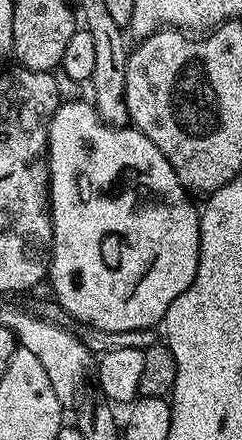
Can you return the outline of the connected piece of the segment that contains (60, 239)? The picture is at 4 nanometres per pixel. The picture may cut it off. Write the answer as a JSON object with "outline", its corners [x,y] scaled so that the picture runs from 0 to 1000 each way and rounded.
{"outline":[[[351,225],[244,234],[231,259],[207,280],[198,295],[198,332],[190,350],[207,368],[207,493],[215,495],[215,532],[223,550],[207,566],[207,616],[198,620],[198,645],[223,652],[219,680],[273,707],[293,730],[326,727],[372,745],[409,745],[438,752],[545,752],[583,745],[632,748],[665,739],[694,695],[810,632],[818,611],[818,580],[826,577],[826,523],[818,520],[822,475],[802,473],[789,439],[769,434],[764,423],[727,405],[727,386],[661,350],[661,341],[599,307],[554,286],[517,291],[471,291],[459,282],[434,282],[405,264],[405,252],[384,234]]]}

